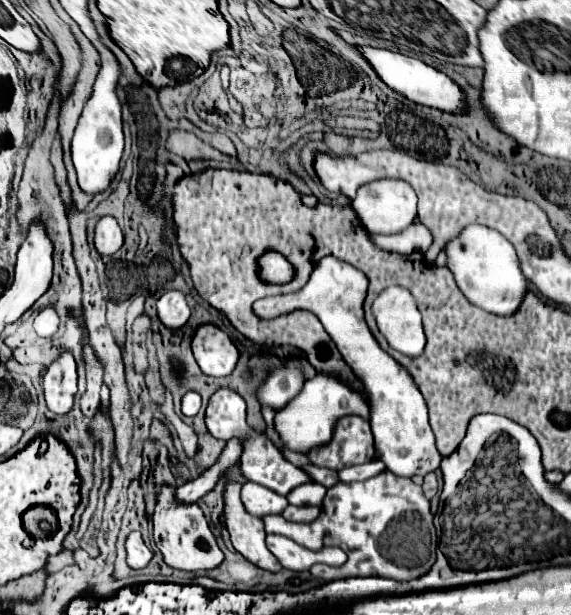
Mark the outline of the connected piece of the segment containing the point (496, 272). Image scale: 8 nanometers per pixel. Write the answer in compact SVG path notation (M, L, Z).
M482 225L466 227L462 235L452 239L446 245L448 251L448 269L454 273L454 279L464 293L464 297L494 315L514 315L524 295L528 291L528 281L520 271L516 251L510 241L506 241L498 231Z

